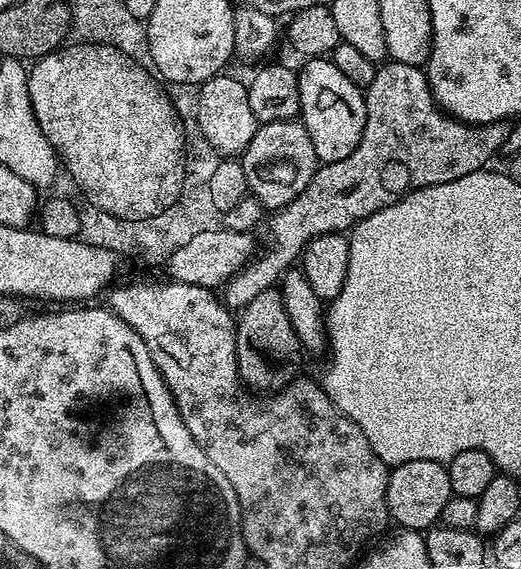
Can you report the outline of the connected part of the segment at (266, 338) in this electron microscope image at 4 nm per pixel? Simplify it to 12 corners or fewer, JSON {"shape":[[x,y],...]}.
{"shape":[[277,287],[237,313],[238,377],[282,391],[303,351]]}

